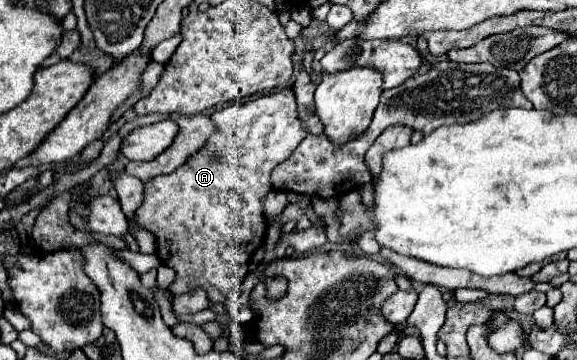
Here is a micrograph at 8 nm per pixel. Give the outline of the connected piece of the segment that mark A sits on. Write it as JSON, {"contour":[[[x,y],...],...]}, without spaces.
{"contour":[[[283,88],[281,90],[275,90],[269,95],[259,96],[259,98],[253,98],[249,102],[243,102],[243,104],[231,104],[223,110],[217,110],[213,112],[211,116],[211,122],[215,124],[215,132],[207,138],[207,144],[203,146],[203,150],[195,152],[195,156],[191,160],[187,160],[187,164],[183,164],[183,168],[177,168],[175,172],[167,174],[167,176],[157,176],[149,182],[143,184],[143,202],[141,206],[137,208],[137,224],[141,224],[145,230],[153,232],[153,236],[157,238],[157,256],[161,258],[161,262],[169,268],[175,270],[175,280],[173,284],[169,286],[169,290],[173,292],[173,296],[181,296],[185,292],[191,292],[195,288],[203,288],[207,292],[207,298],[209,298],[209,304],[215,306],[215,304],[223,304],[227,300],[227,296],[241,286],[241,282],[245,280],[247,272],[249,272],[249,260],[253,256],[253,252],[265,242],[265,232],[267,232],[267,220],[265,220],[265,214],[263,214],[263,196],[271,190],[271,170],[281,164],[283,160],[287,160],[293,150],[301,144],[301,140],[309,134],[309,130],[305,128],[305,122],[299,120],[299,114],[297,114],[297,102],[295,102],[295,96],[292,88]]]}

